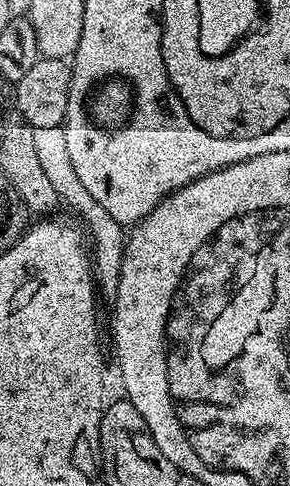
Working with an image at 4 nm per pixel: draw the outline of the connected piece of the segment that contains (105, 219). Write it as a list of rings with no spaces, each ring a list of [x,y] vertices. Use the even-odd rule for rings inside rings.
[[[64,126],[55,129],[33,129],[33,132],[35,133],[35,150],[39,156],[40,165],[46,171],[58,200],[64,206],[66,203],[82,219],[80,222],[87,230],[88,236],[90,233],[93,237],[91,266],[95,272],[95,285],[104,302],[112,305],[119,293],[119,277],[123,273],[126,228],[119,221],[115,221],[115,217],[111,217],[111,213],[107,213],[107,209],[103,209],[103,205],[99,205],[99,201],[95,201],[95,197],[91,197],[91,193],[87,193],[87,189],[83,189],[83,184],[79,182],[79,176],[75,174],[75,165],[71,165]]]

